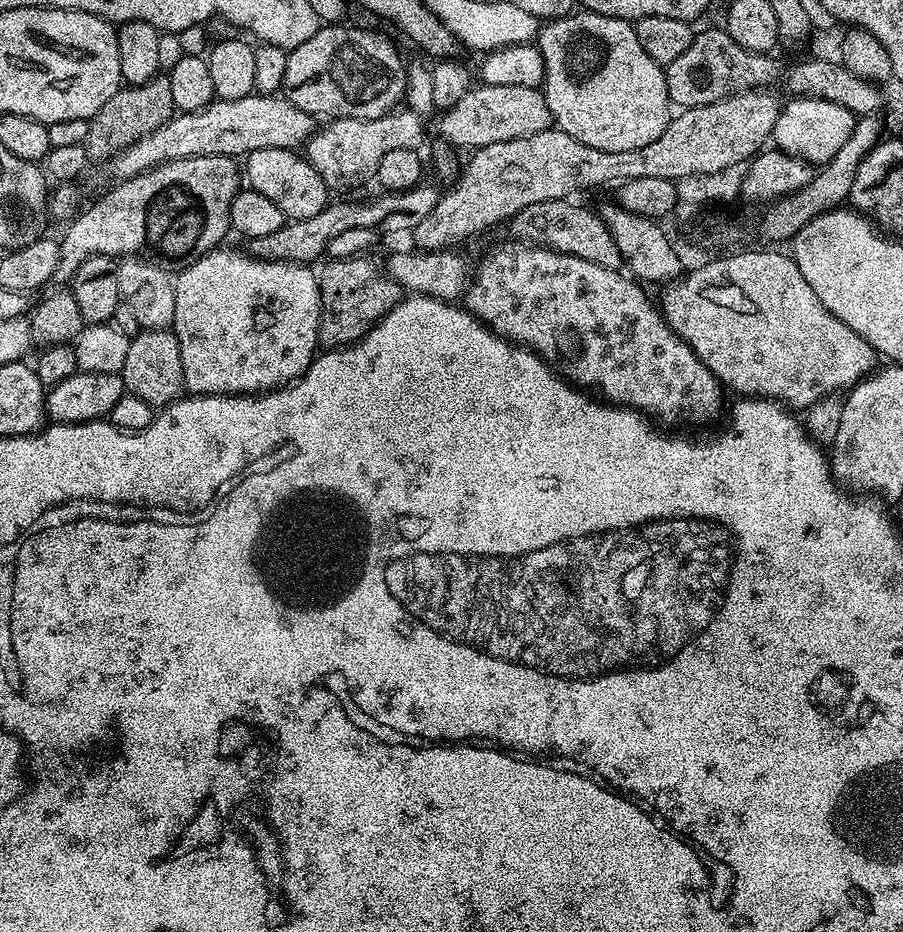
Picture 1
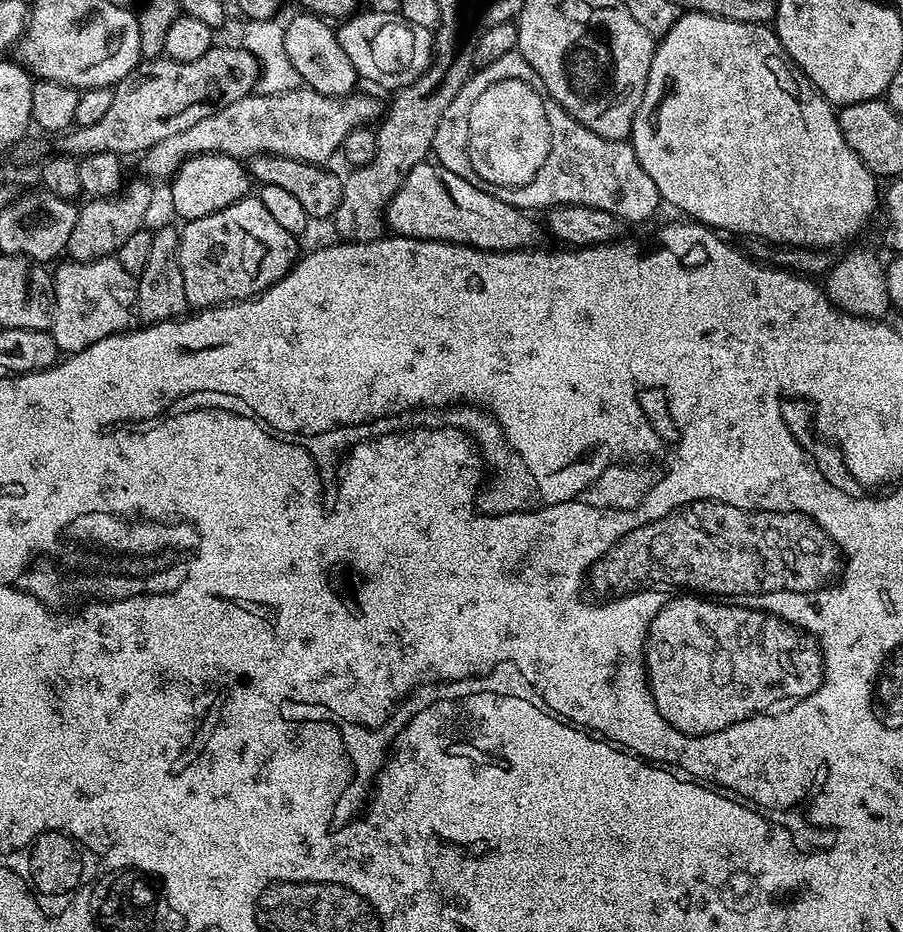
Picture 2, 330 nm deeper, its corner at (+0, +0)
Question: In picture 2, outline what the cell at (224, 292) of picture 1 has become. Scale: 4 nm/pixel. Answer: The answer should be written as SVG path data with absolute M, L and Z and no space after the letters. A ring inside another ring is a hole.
M252 194L226 206L226 210L206 214L206 218L189 220L183 227L179 229L178 258L182 266L182 283L186 285L188 306L192 310L215 308L259 296L271 284L278 283L298 259L297 237L291 232L282 230L282 226L278 226L278 222L274 222L274 218L266 210L266 206L262 206L260 199Z

